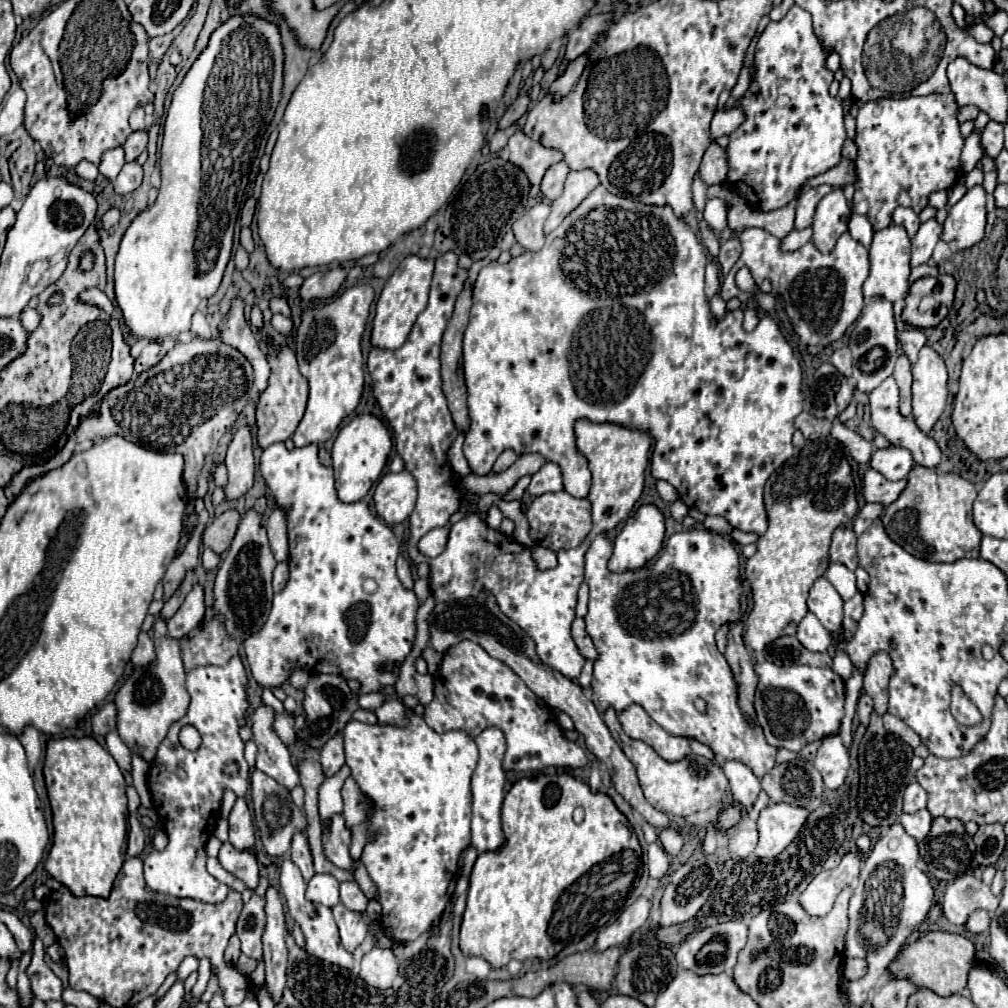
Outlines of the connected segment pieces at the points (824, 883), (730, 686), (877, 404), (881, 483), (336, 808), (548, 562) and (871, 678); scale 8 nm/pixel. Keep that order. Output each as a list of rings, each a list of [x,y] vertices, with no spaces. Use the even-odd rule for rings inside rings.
[[[846,853],[836,869],[818,873],[800,895],[800,905],[808,911],[808,915],[824,917],[830,913],[838,893],[848,887],[854,877],[858,877],[860,863],[860,853]]]
[[[690,529],[690,531],[682,531],[682,533],[674,533],[668,543],[666,543],[666,551],[660,553],[658,557],[658,563],[654,563],[654,569],[638,569],[638,571],[624,571],[624,573],[612,573],[608,571],[606,563],[612,555],[612,543],[606,539],[606,535],[598,535],[594,539],[594,543],[590,545],[588,553],[586,553],[586,567],[584,567],[584,581],[588,583],[590,587],[590,601],[588,601],[588,613],[586,613],[586,631],[588,635],[592,637],[600,657],[594,661],[594,679],[592,679],[592,701],[594,705],[598,707],[598,711],[602,713],[606,707],[614,707],[616,711],[622,711],[626,709],[628,705],[632,703],[638,703],[646,709],[646,713],[658,723],[662,725],[668,733],[672,735],[682,735],[682,737],[694,737],[706,745],[710,745],[710,749],[714,751],[716,755],[716,761],[722,765],[724,761],[728,759],[740,759],[744,761],[746,765],[752,767],[752,771],[762,777],[764,773],[768,773],[772,767],[774,767],[774,759],[776,759],[776,749],[772,745],[766,743],[764,739],[764,733],[762,733],[762,727],[754,721],[750,721],[746,717],[746,713],[742,713],[740,705],[738,705],[738,683],[734,681],[734,675],[730,673],[730,665],[726,661],[726,657],[718,651],[716,643],[714,643],[714,633],[716,629],[724,623],[724,621],[732,621],[732,619],[738,619],[740,617],[740,603],[738,603],[738,597],[742,593],[742,585],[740,585],[740,563],[738,563],[738,551],[734,547],[734,541],[730,537],[722,537],[718,533],[712,533],[708,529]],[[664,655],[670,655],[672,657],[672,663],[666,665],[662,663],[662,657]],[[696,699],[704,699],[706,703],[706,711],[700,713],[696,707],[694,707],[694,701]]]
[[[888,377],[878,389],[874,389],[870,393],[870,411],[872,411],[872,427],[884,435],[892,445],[902,445],[904,449],[908,449],[914,455],[914,461],[922,467],[936,467],[940,461],[940,447],[936,445],[936,441],[922,433],[914,421],[914,417],[904,417],[900,413],[900,399],[898,399],[898,387],[894,377]]]
[[[868,469],[864,475],[864,491],[862,493],[864,493],[866,501],[882,503],[884,507],[888,507],[892,501],[896,501],[900,497],[902,489],[906,489],[906,479],[888,481],[874,469]]]
[[[342,765],[338,773],[334,773],[332,777],[328,777],[322,785],[320,785],[320,819],[324,821],[324,825],[328,825],[330,817],[336,813],[342,813],[342,797],[340,797],[340,789],[344,785],[344,781],[350,777],[350,769],[348,765]]]
[[[536,545],[536,547],[532,547],[532,557],[534,557],[534,563],[538,565],[540,571],[556,567],[556,553],[550,551],[550,549],[544,549],[544,547]]]
[[[878,651],[870,657],[864,671],[864,693],[874,699],[874,711],[884,715],[888,709],[888,681],[892,673],[892,660],[886,651]]]

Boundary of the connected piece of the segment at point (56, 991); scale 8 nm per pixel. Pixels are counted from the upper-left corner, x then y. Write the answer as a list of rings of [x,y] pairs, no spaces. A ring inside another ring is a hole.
[[[40,939],[34,941],[32,961],[26,969],[26,975],[30,977],[30,985],[32,985],[36,999],[40,999],[40,1001],[50,1001],[50,999],[62,1001],[62,981],[44,963],[44,945]]]

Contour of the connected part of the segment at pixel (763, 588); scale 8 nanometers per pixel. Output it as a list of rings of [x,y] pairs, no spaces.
[[[832,437],[810,441],[796,455],[792,455],[780,469],[776,469],[766,487],[764,487],[764,505],[768,511],[768,529],[758,539],[758,551],[746,561],[746,579],[752,587],[754,609],[748,615],[748,627],[744,633],[744,641],[750,649],[762,651],[770,641],[784,635],[784,629],[790,623],[800,623],[800,619],[808,613],[806,597],[812,583],[822,577],[830,565],[828,549],[832,535],[838,527],[850,525],[858,513],[856,501],[856,485],[852,477],[852,467],[848,461],[848,453],[844,445]]]

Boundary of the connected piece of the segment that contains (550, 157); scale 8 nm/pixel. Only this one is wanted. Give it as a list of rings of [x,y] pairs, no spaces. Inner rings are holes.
[[[516,131],[510,137],[508,149],[510,163],[518,165],[526,173],[532,189],[540,187],[540,181],[550,165],[562,161],[562,153],[558,153],[558,149],[546,149],[544,145],[538,145],[538,141],[526,137],[522,131]]]

